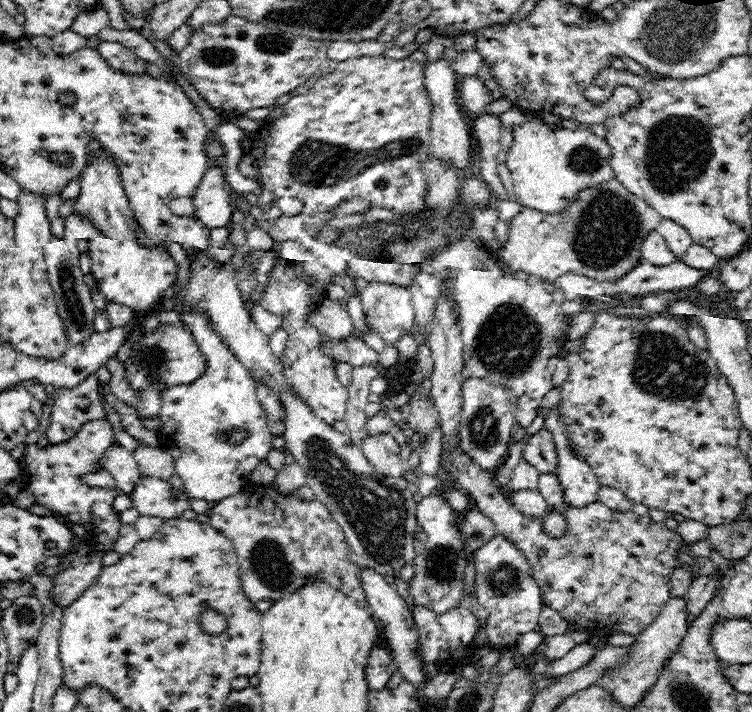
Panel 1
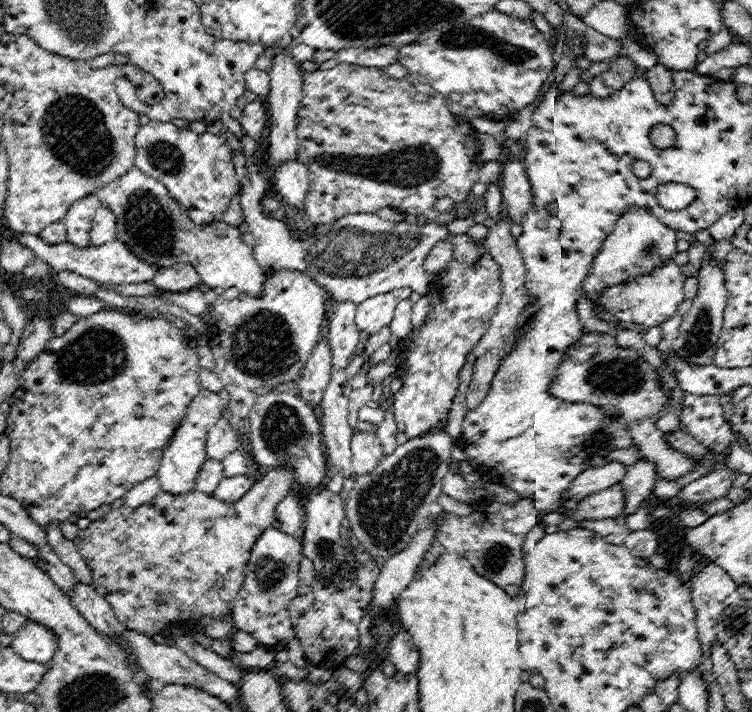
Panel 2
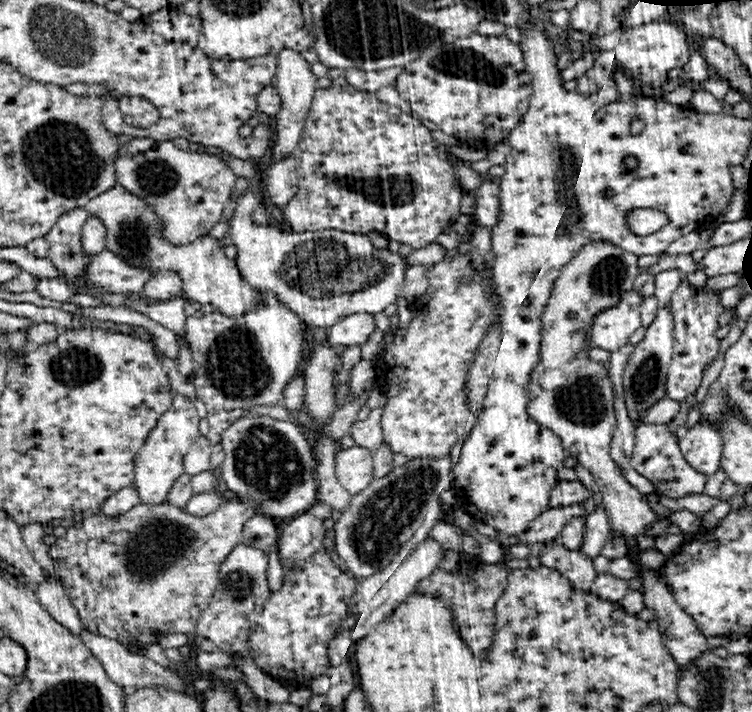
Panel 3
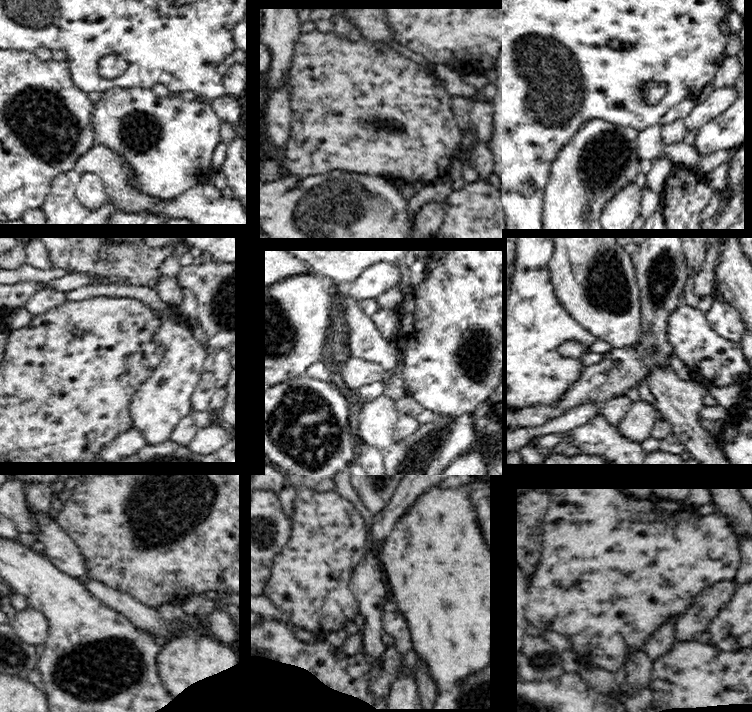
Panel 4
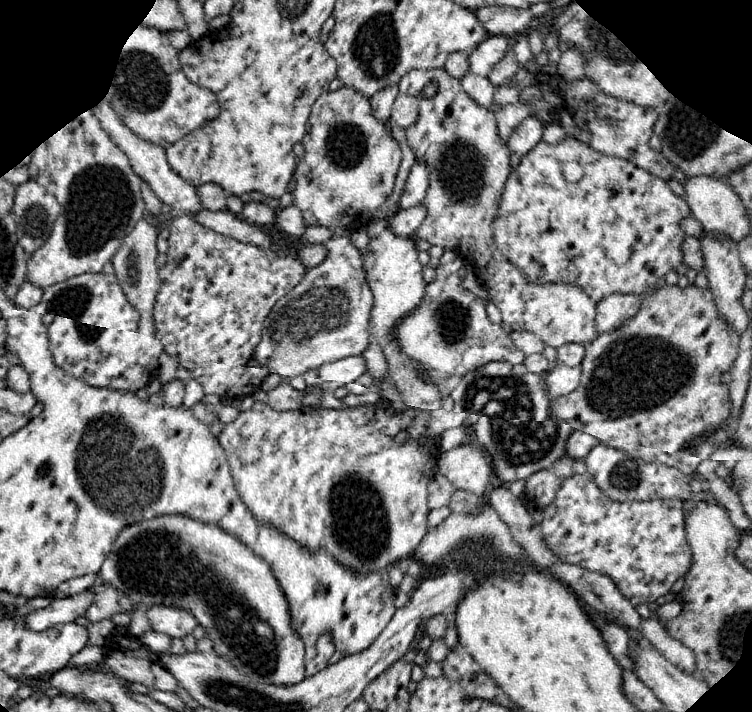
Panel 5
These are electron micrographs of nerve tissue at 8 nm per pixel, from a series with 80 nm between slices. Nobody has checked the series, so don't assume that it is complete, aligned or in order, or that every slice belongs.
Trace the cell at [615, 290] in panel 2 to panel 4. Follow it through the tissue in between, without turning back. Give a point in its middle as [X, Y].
[619, 215]

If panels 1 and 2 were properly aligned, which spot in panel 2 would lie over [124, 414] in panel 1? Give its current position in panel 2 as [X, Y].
[643, 422]

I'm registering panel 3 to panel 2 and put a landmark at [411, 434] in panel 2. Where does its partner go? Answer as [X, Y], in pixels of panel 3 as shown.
[411, 449]

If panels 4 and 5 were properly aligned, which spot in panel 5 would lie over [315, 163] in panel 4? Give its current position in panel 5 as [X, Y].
[280, 287]

